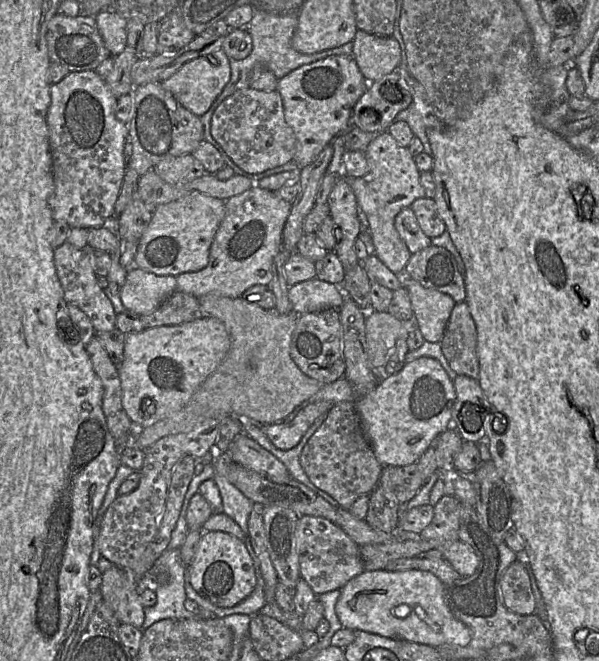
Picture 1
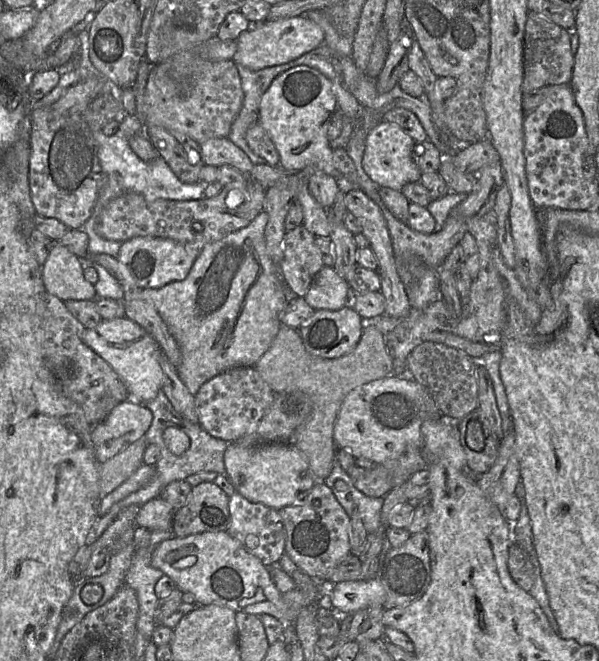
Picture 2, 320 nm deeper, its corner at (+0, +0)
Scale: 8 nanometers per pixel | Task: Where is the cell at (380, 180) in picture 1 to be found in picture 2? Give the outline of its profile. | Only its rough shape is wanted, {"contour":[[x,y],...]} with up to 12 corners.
{"contour":[[384,120],[367,135],[362,168],[378,187],[420,181],[415,143]]}

